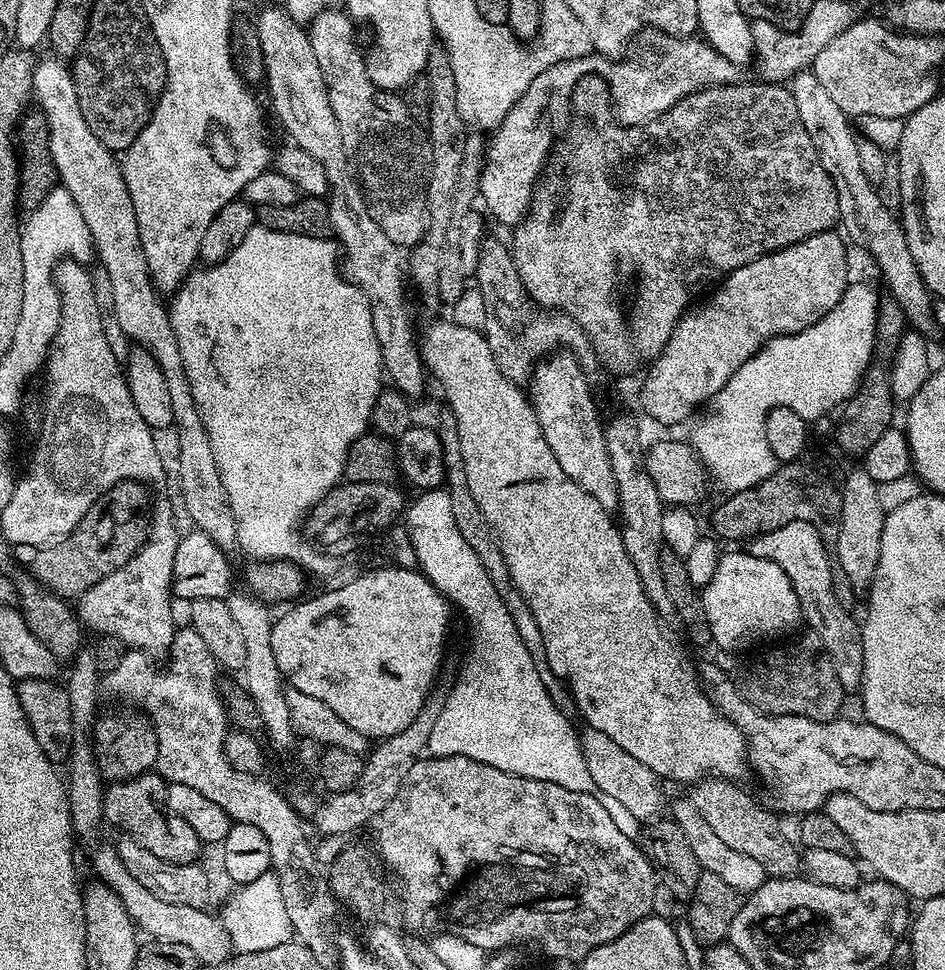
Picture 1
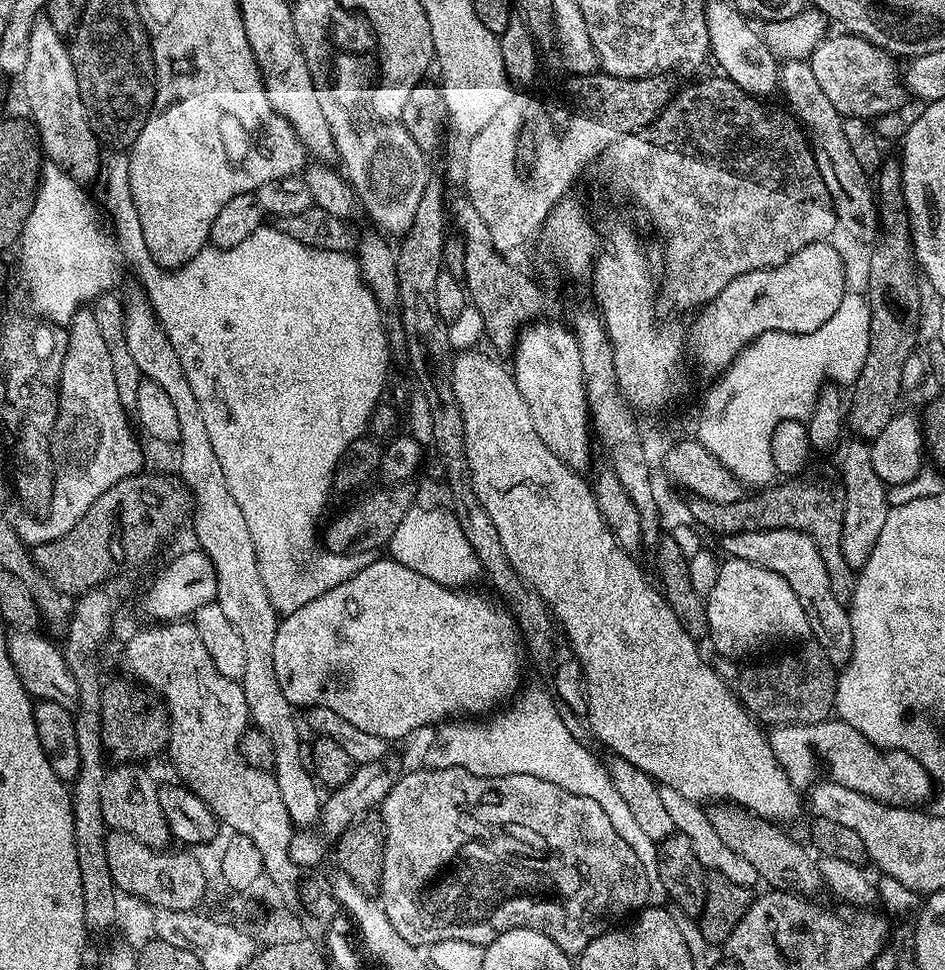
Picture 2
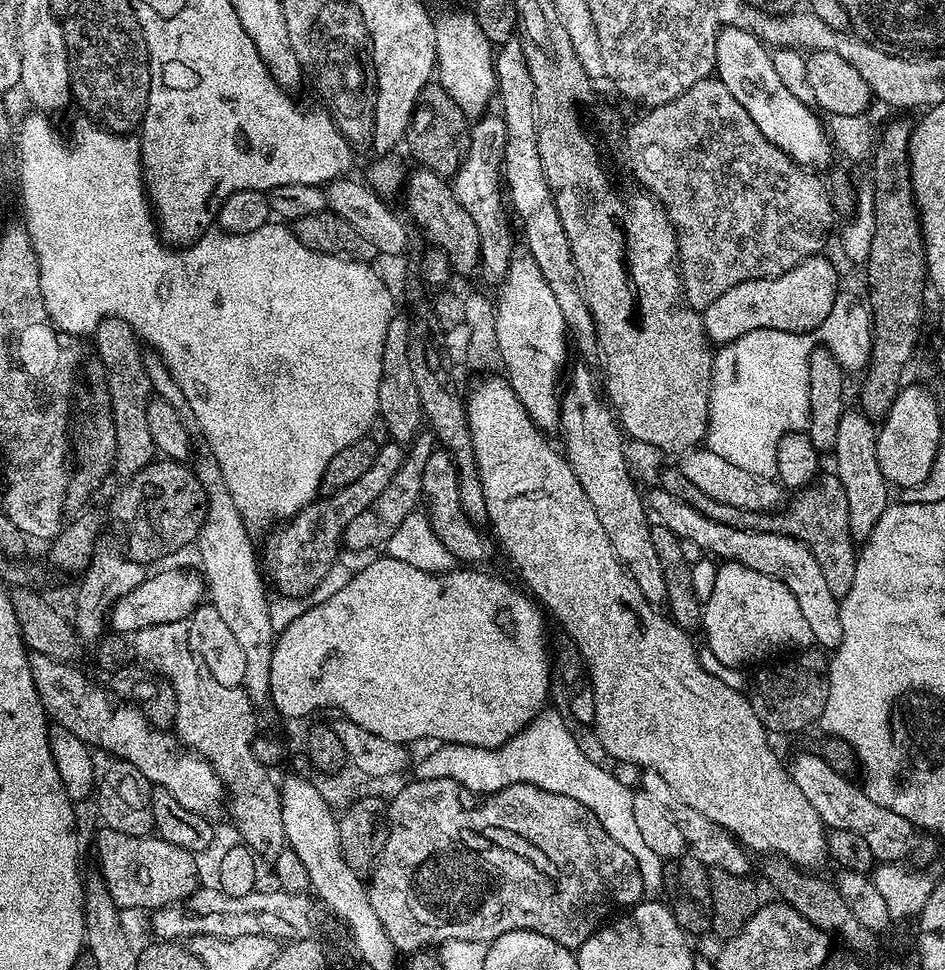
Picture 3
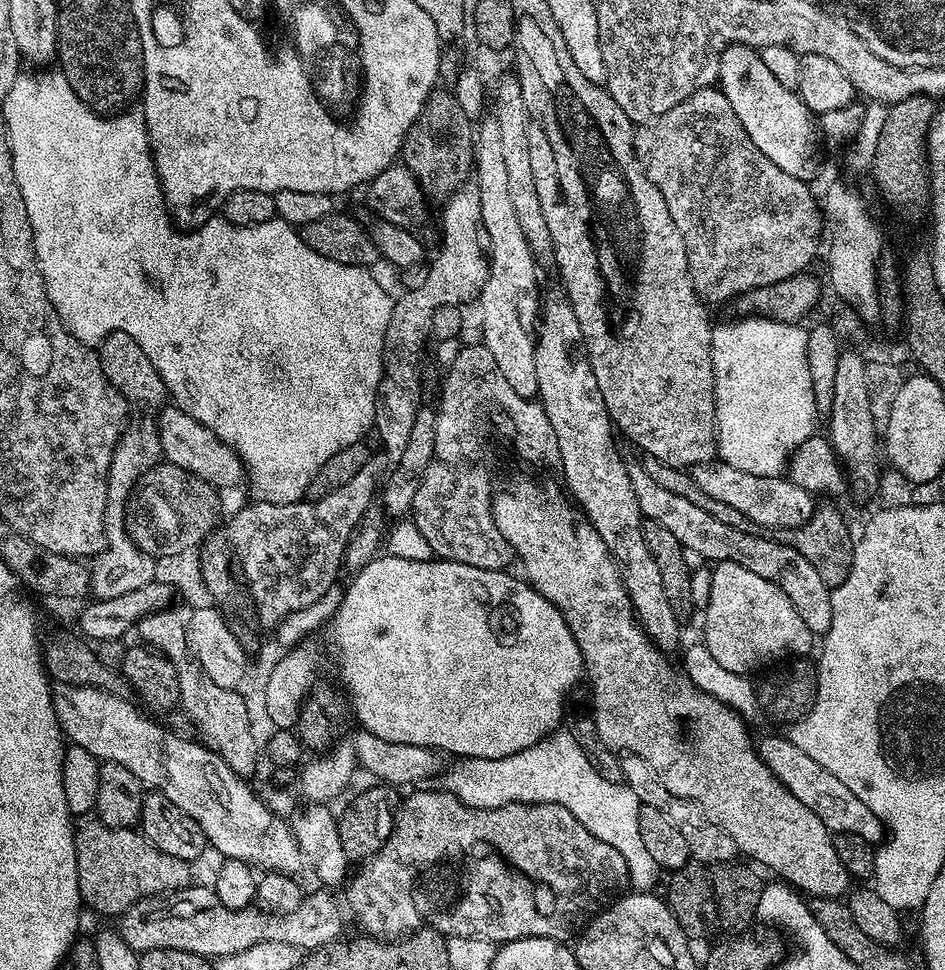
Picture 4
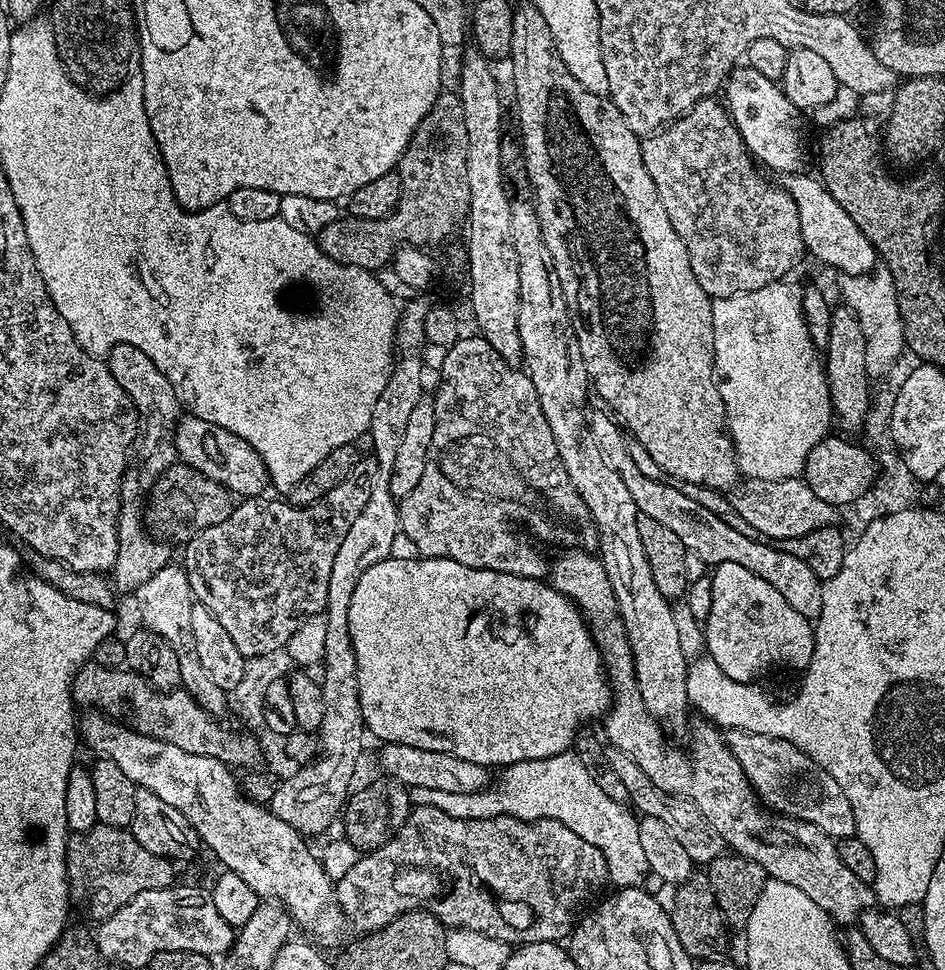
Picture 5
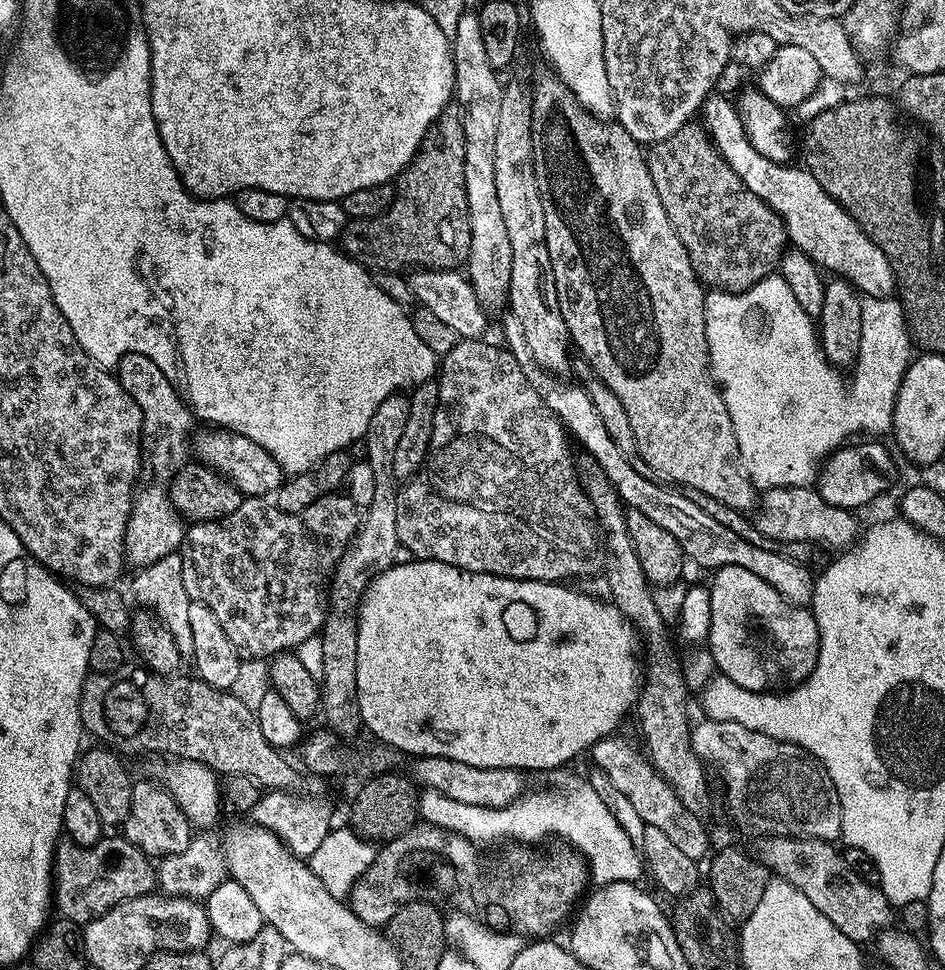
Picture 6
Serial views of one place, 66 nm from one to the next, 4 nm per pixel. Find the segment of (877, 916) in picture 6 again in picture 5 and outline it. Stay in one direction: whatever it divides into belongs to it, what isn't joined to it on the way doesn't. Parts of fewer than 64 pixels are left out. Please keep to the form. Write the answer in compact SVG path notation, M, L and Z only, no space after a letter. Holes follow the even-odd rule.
M564 550L561 552L564 553L556 561L554 559L551 561L550 583L554 590L558 590L580 609L585 622L588 623L588 631L592 634L596 649L604 660L614 701L608 708L606 717L602 722L604 732L609 740L607 743L620 752L626 753L628 757L634 758L635 762L642 768L643 773L658 789L668 795L683 796L684 799L692 801L710 826L714 826L714 830L718 830L718 834L724 839L725 845L735 855L750 858L750 862L758 862L758 866L762 866L762 870L766 870L766 874L771 879L787 882L790 886L798 886L798 890L802 890L802 894L806 894L806 898L810 902L814 902L817 909L825 912L837 925L848 926L859 921L863 912L877 903L875 891L869 884L862 882L862 878L857 878L847 866L842 866L842 858L838 858L838 850L836 849L837 841L822 830L818 830L818 826L805 820L793 820L791 816L783 814L773 818L765 811L756 791L752 789L751 782L746 778L738 758L734 758L734 754L729 750L727 739L722 735L721 729L710 722L700 722L704 724L697 727L695 725L690 732L690 737L692 736L690 756L680 750L671 751L668 748L667 742L669 743L669 741L663 728L653 719L642 702L642 694L636 681L636 666L632 657L632 647L616 605L614 590L610 586L610 578L604 569L604 561L600 559L599 555L588 550Z

